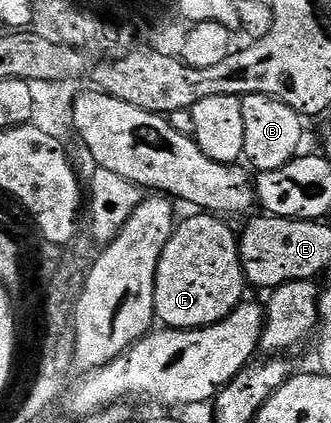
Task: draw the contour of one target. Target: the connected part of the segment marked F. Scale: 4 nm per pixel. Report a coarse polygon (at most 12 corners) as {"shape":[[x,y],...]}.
{"shape":[[176,226],[155,270],[155,318],[198,329],[244,302],[236,232]]}

